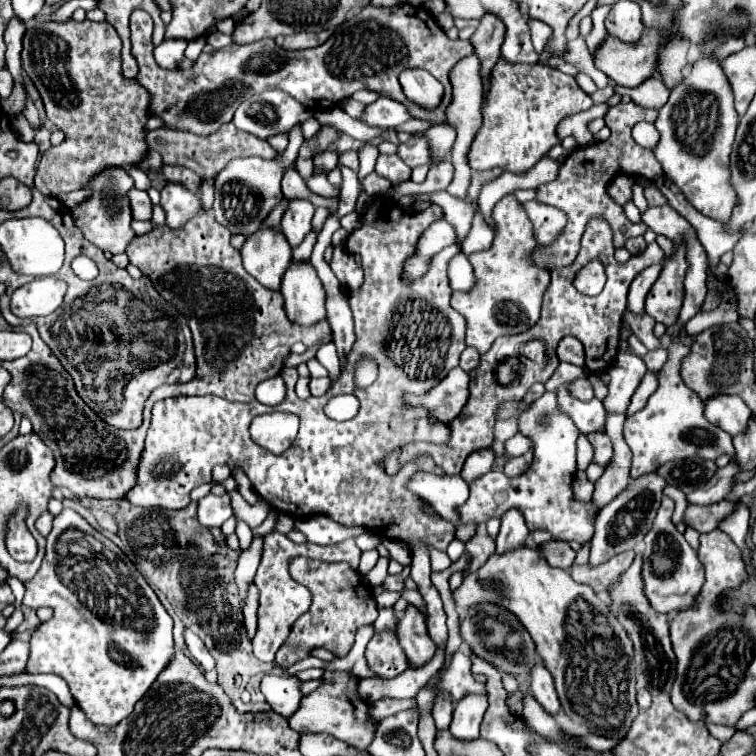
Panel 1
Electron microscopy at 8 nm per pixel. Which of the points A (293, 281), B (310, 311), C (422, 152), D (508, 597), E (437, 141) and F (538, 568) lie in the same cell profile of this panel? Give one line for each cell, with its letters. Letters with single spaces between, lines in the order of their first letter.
A B
C
D F
E

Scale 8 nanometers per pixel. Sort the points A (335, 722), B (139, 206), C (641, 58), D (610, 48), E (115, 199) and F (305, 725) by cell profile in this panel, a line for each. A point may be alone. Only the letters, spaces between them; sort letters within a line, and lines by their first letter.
A F
B
C D
E

